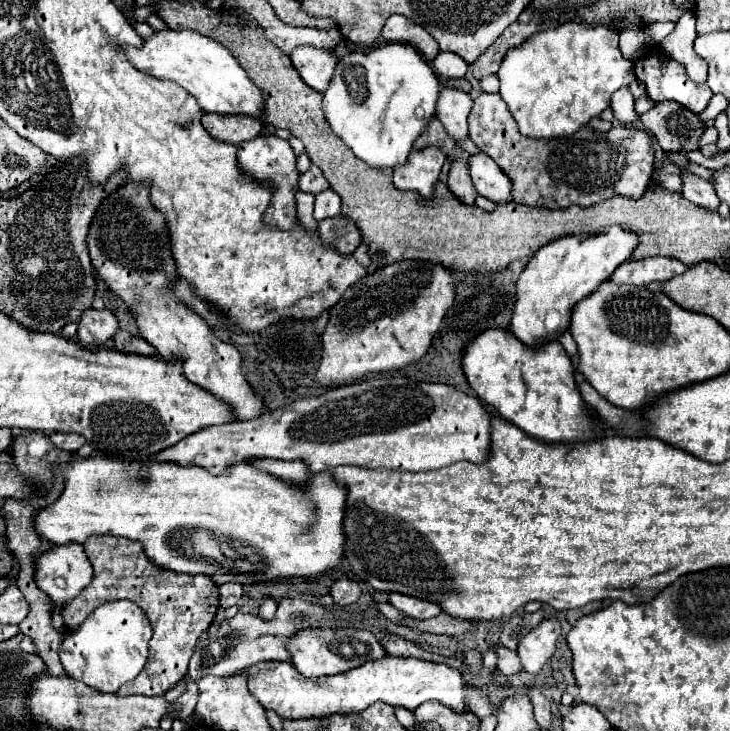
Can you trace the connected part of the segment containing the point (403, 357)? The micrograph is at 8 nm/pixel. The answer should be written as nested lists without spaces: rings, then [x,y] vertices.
[[[403,259],[359,279],[329,311],[329,323],[321,335],[323,359],[317,383],[333,389],[369,373],[419,361],[453,305],[455,293],[455,273],[435,261]]]

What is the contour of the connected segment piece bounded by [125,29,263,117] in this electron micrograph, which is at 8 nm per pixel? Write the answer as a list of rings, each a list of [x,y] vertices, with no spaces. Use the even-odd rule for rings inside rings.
[[[189,29],[155,31],[149,39],[143,39],[141,47],[127,45],[125,55],[129,63],[139,71],[181,85],[189,95],[193,95],[199,101],[199,107],[205,113],[219,113],[219,115],[241,113],[253,117],[259,117],[261,113],[263,107],[261,91],[249,79],[249,75],[239,65],[239,61],[231,55],[227,47],[215,43],[205,35],[199,35],[197,31],[189,31]]]

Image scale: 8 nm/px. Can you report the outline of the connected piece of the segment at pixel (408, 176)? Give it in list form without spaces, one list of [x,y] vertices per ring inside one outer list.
[[[425,147],[421,151],[413,149],[407,163],[393,167],[395,187],[405,191],[417,191],[425,199],[431,199],[445,159],[447,155],[437,147]]]

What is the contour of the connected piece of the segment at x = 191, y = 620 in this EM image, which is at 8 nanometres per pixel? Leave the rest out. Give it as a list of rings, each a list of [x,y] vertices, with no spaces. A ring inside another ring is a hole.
[[[93,535],[83,547],[89,561],[93,563],[95,577],[81,591],[81,595],[73,599],[73,603],[63,607],[65,627],[69,631],[77,629],[95,607],[107,601],[115,601],[117,597],[137,603],[149,617],[155,637],[151,637],[149,657],[143,671],[137,675],[137,679],[129,681],[129,685],[123,685],[117,695],[163,697],[177,681],[183,679],[185,667],[193,653],[193,645],[213,623],[219,609],[219,587],[207,575],[181,575],[151,565],[141,549],[141,543],[137,541]]]

